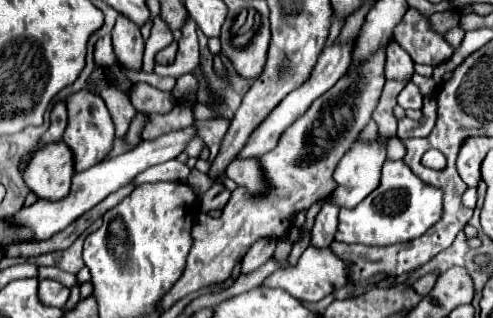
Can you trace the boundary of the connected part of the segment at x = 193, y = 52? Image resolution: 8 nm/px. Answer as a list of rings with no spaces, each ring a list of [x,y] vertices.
[[[188,16],[186,24],[182,26],[182,38],[178,42],[178,54],[176,54],[176,62],[170,66],[162,66],[158,62],[154,62],[154,72],[158,76],[182,76],[186,72],[190,72],[200,63],[200,49],[198,38],[196,38],[196,24],[194,20]]]

